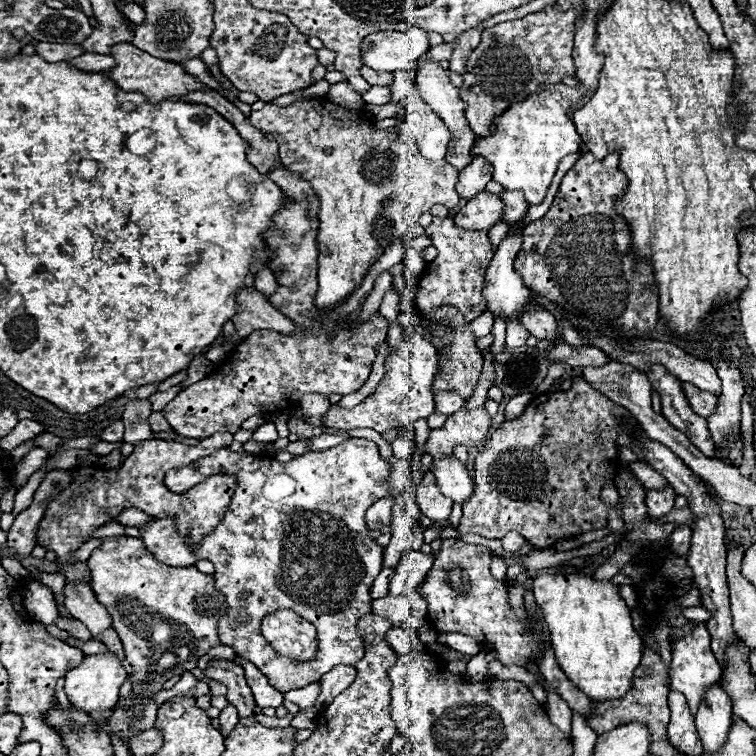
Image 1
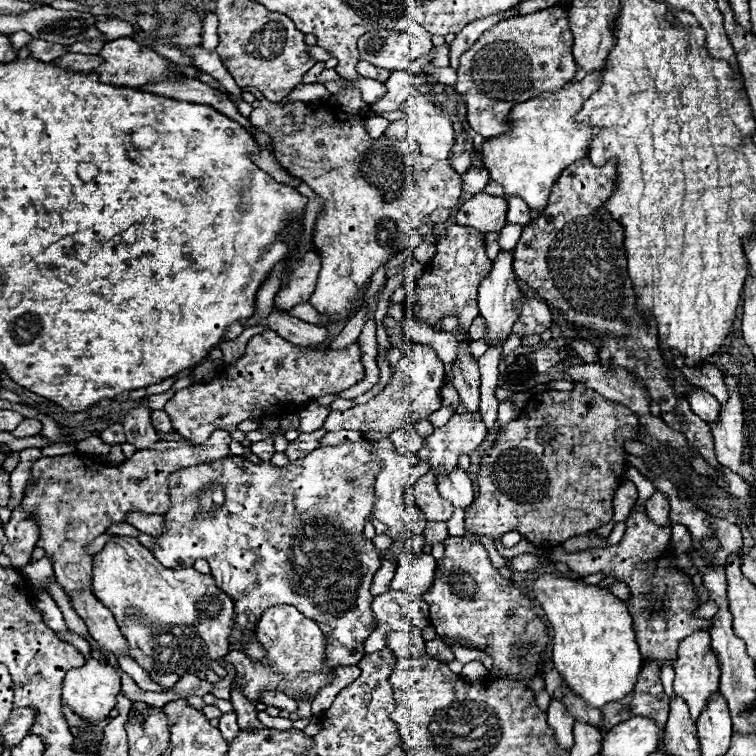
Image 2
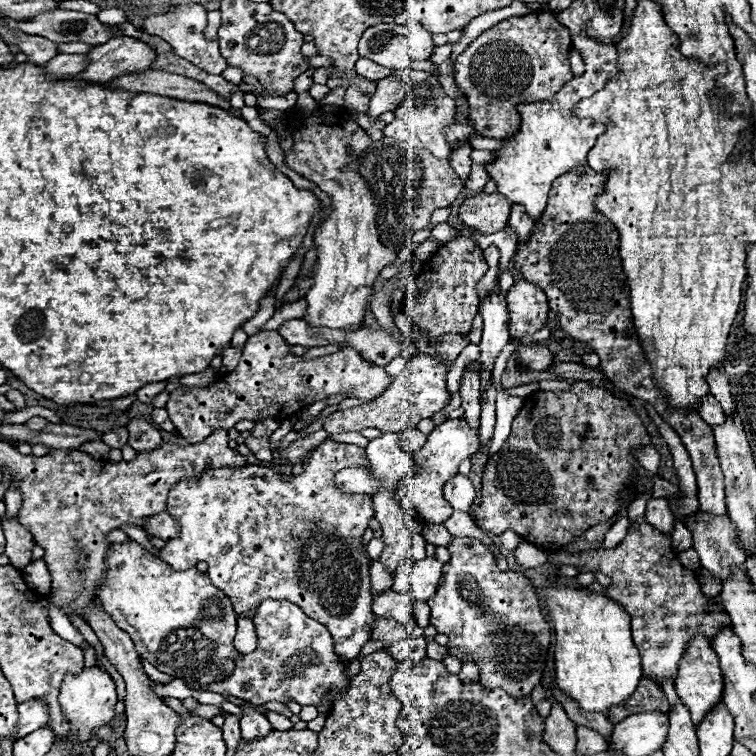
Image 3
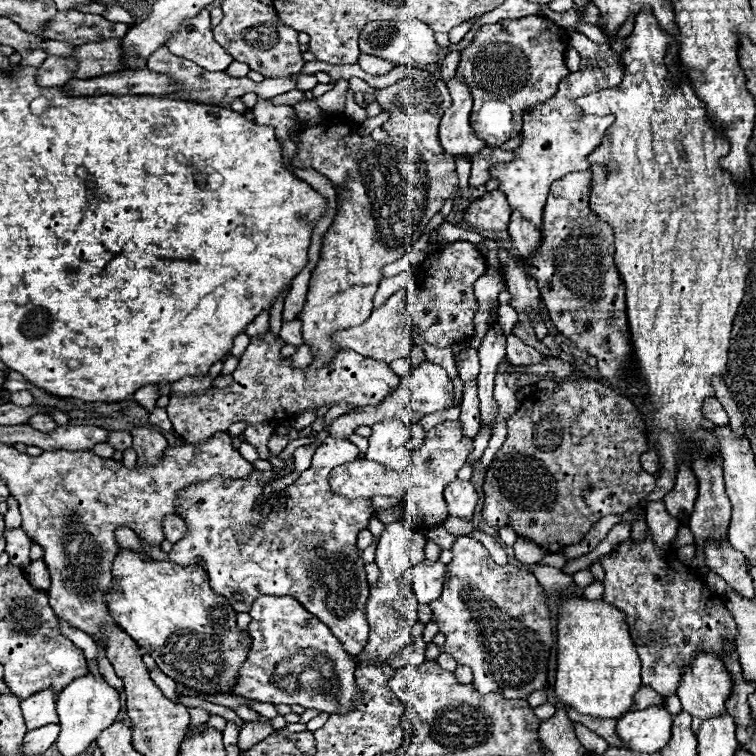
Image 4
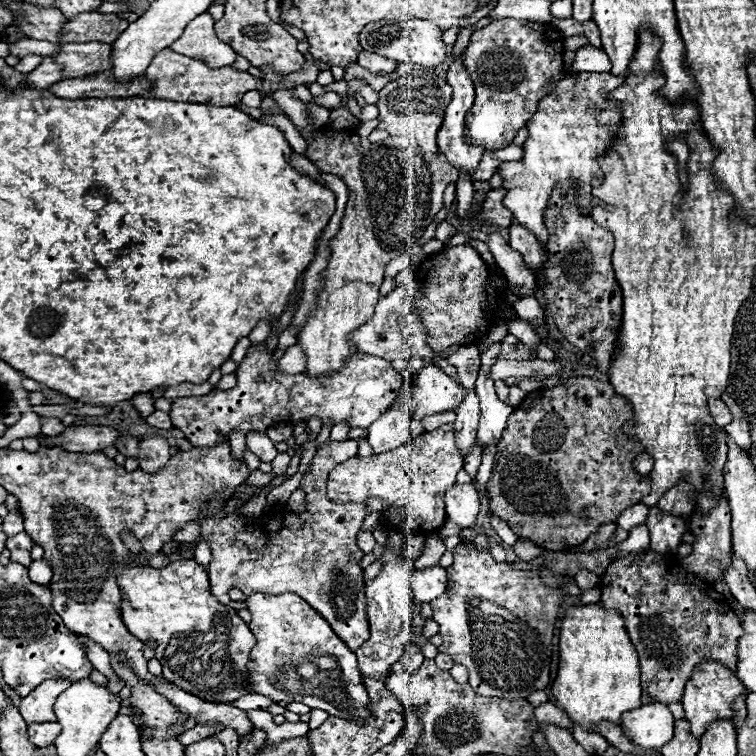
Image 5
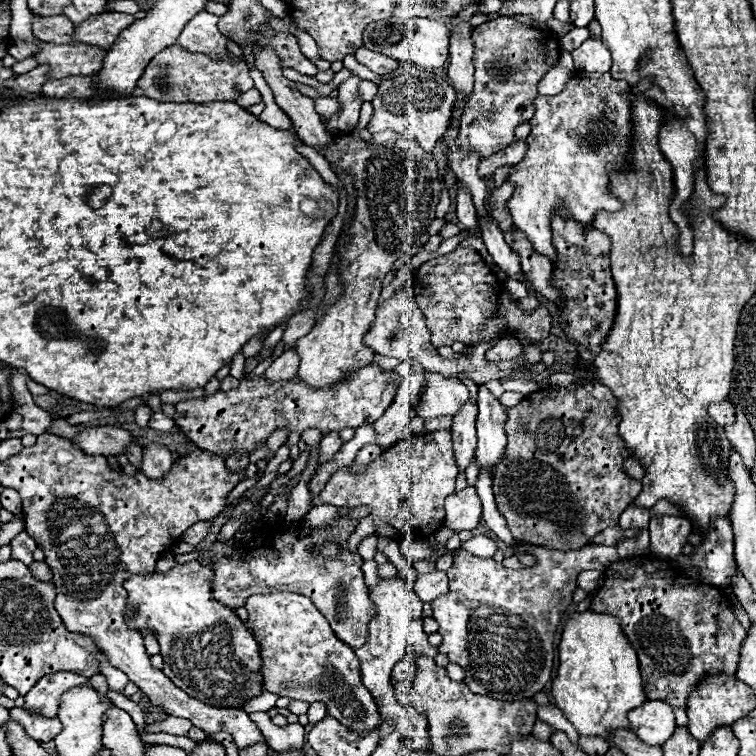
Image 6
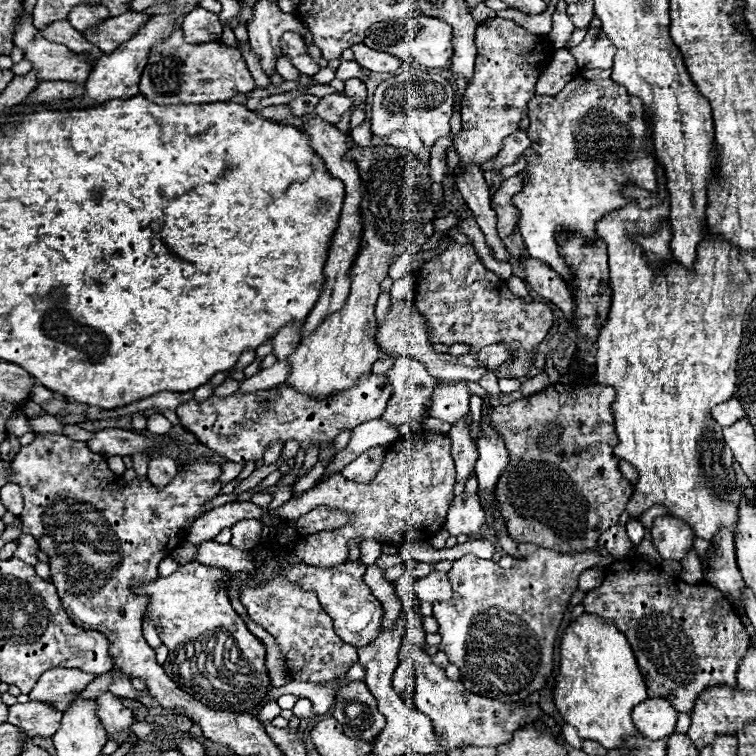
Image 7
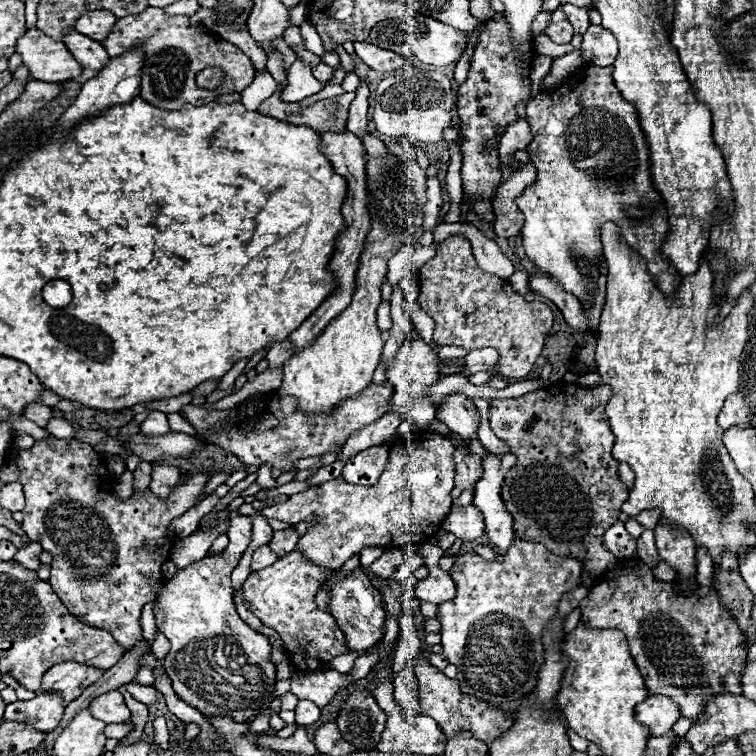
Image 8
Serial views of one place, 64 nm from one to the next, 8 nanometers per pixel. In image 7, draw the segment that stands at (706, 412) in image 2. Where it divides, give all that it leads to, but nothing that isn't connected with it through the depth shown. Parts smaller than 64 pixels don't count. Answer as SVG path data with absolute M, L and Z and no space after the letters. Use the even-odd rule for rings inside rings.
M730 398L728 402L722 402L720 406L716 406L712 410L712 416L720 426L732 426L734 422L746 418L746 412L744 412L742 404L738 402L738 398Z

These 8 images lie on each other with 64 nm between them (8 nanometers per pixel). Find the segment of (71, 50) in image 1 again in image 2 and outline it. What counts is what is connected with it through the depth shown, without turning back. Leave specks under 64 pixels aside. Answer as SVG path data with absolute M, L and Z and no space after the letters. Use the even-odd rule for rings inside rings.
M34 38L28 42L28 50L30 50L30 56L38 58L40 62L52 62L52 60L56 60L68 52L66 46L62 46L62 44L34 40Z

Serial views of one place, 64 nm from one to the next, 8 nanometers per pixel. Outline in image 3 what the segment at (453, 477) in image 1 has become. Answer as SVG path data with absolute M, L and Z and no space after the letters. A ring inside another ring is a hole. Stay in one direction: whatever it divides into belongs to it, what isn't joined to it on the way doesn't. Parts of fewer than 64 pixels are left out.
M456 474L452 480L448 480L444 484L444 498L452 504L454 510L470 512L470 506L472 506L474 498L476 498L476 490L474 490L468 476Z

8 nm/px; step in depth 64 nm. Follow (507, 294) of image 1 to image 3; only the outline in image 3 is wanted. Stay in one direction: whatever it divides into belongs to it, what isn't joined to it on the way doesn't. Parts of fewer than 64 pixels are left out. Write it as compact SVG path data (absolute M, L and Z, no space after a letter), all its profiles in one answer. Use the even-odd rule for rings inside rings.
M500 290L490 294L480 302L480 314L484 318L484 332L482 332L482 342L480 342L480 358L478 362L482 364L480 372L480 392L486 392L486 386L490 384L492 378L492 368L502 352L502 348L510 342L508 334L508 310L506 310L506 300L502 298Z

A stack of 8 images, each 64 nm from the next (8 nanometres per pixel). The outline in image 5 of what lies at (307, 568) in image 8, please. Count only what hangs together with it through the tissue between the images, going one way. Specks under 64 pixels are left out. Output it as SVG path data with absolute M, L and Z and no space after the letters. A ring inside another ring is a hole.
M262 594L248 598L252 622L248 628L256 636L250 660L250 684L256 694L270 696L274 702L304 702L310 708L326 710L330 716L364 724L370 720L370 698L362 684L356 654L332 632L330 624L300 596ZM324 656L324 664L314 664Z

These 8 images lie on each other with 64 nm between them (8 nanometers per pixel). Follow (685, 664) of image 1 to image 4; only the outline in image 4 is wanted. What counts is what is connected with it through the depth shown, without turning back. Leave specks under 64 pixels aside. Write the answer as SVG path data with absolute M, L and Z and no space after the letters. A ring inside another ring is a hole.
M700 654L692 664L690 668L684 672L682 676L682 682L678 686L678 698L682 702L682 708L692 716L692 730L694 734L698 732L700 724L708 718L716 718L716 716L722 716L726 714L726 700L730 698L732 694L732 688L734 688L734 682L732 682L732 676L728 674L724 662L718 658L718 656L712 656L712 654Z

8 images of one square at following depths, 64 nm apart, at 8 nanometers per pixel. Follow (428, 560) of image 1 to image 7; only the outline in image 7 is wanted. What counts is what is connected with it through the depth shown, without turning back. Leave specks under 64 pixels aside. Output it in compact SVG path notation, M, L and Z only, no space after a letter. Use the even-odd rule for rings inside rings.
M432 570L426 578L416 580L416 594L420 602L446 602L452 598L452 584L440 570Z

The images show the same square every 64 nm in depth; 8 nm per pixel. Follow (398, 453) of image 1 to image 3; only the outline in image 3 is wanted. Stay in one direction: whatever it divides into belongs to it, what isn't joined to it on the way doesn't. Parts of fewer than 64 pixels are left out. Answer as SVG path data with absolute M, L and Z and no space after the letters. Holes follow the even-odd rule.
M416 426L402 432L402 446L404 446L408 452L416 452L418 448L422 448L424 442L426 442L426 434L422 434Z

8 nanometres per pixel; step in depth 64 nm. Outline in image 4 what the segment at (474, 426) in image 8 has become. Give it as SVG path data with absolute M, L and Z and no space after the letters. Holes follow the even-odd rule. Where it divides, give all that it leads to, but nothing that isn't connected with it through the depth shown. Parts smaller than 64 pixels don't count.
M424 360L418 368L412 368L408 376L404 376L398 384L398 388L378 406L374 408L364 408L358 412L348 412L338 416L332 426L330 426L330 436L332 438L348 438L350 434L354 434L354 430L358 426L372 426L384 418L398 418L404 424L412 424L412 422L420 422L420 418L424 418L426 414L434 414L440 410L446 410L450 406L454 406L454 386L452 380L448 378L446 370L430 360Z

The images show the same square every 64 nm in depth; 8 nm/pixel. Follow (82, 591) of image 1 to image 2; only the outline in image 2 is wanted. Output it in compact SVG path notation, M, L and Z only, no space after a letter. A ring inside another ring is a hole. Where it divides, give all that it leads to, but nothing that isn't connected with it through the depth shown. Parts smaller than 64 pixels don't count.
M74 592L70 596L70 602L78 616L88 624L92 638L108 652L108 656L124 654L126 658L130 658L128 640L122 636L110 610L102 602L98 602L92 592Z

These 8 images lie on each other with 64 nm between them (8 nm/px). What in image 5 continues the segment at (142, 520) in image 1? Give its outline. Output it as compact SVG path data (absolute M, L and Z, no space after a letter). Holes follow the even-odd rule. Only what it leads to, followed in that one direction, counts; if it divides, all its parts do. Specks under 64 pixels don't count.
M196 522L186 524L186 528L182 528L182 532L174 534L176 542L198 542L200 538L200 526Z

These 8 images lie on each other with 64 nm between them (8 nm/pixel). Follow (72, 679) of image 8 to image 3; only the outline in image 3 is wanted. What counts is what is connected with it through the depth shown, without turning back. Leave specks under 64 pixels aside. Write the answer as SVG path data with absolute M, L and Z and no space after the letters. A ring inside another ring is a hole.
M30 700L18 704L18 714L20 714L20 724L18 724L18 738L26 736L28 732L34 732L42 728L48 722L50 710L44 700Z

